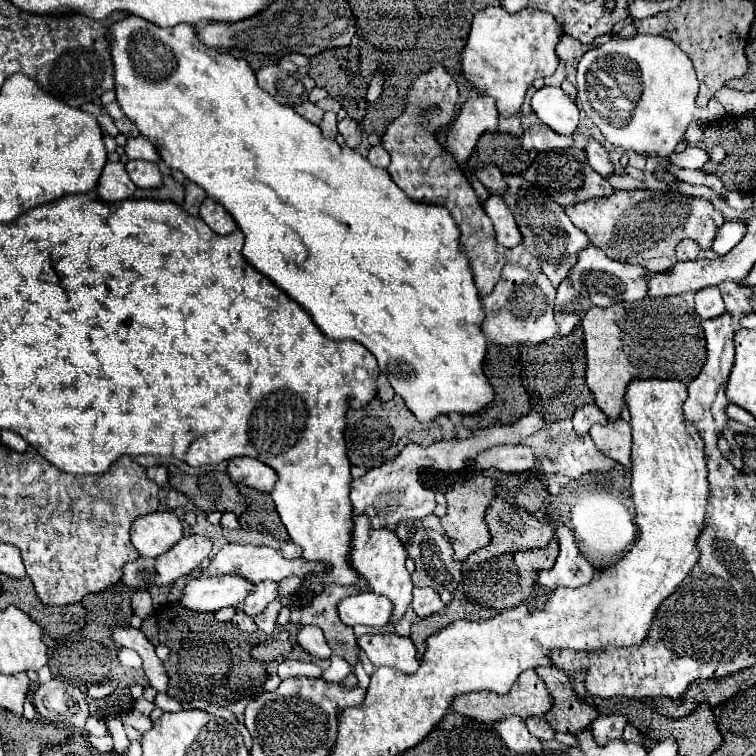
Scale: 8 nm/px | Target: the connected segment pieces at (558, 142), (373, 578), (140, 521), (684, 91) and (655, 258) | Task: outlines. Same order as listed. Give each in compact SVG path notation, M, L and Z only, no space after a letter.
M535 122L531 124L525 134L521 136L521 144L527 150L555 150L555 148L567 148L573 144L571 136L561 136L557 132L553 132L549 126Z
M361 514L355 520L355 540L351 542L353 552L351 552L351 566L361 574L361 578L365 578L369 582L369 586L373 588L373 592L377 594L385 594L387 598L391 598L393 602L393 616L391 622L397 622L403 614L405 608L411 604L411 596L413 596L413 584L411 584L411 576L405 568L407 562L407 550L401 544L399 536L389 530L389 528L373 528L369 522L369 516Z
M159 510L155 514L141 516L131 526L131 542L141 556L157 558L171 550L183 536L183 524L177 514Z
M635 34L631 38L611 38L607 44L585 52L577 66L577 104L607 142L643 156L649 172L669 170L680 181L715 190L731 208L745 212L753 206L749 194L729 192L717 176L677 168L669 160L675 146L683 140L687 126L699 114L695 98L697 78L691 58L663 36Z
M615 190L611 196L587 200L565 212L571 222L589 236L589 242L601 248L611 260L639 264L651 272L663 272L678 261L675 246L683 238L695 240L703 250L709 250L717 230L727 220L725 214L705 198L661 190Z

